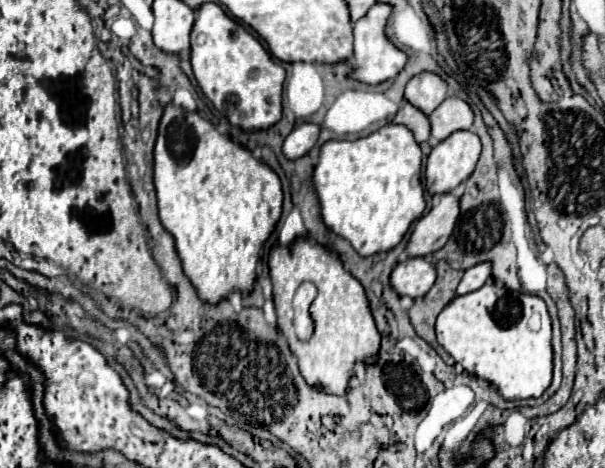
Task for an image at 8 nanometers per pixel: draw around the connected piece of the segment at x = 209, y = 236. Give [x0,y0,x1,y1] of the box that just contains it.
[154,105,282,305]

